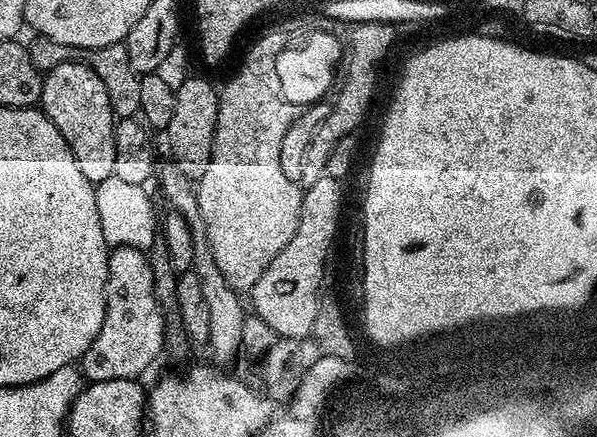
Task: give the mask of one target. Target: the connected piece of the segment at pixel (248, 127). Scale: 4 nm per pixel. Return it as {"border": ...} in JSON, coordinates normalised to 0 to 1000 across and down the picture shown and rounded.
{"border":[[[427,89],[420,101],[405,137],[405,158],[379,195],[370,195],[355,362],[348,389],[342,389],[328,416],[332,469],[355,563],[355,590],[362,590],[362,609],[369,609],[382,654],[400,673],[417,670],[436,627],[449,618],[456,590],[489,554],[489,535],[496,535],[503,508],[508,442],[472,378],[472,327],[503,261],[503,247],[479,231],[469,213],[459,146],[446,146],[446,92]]]}

